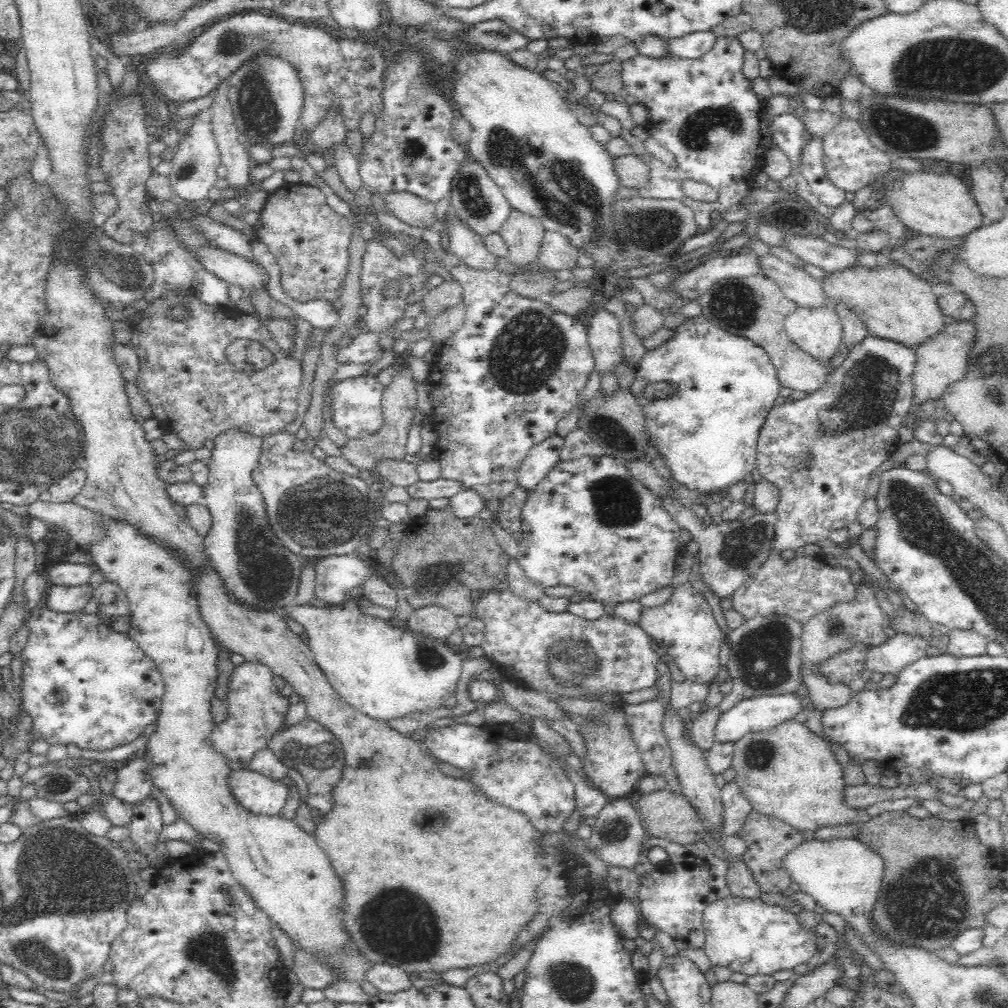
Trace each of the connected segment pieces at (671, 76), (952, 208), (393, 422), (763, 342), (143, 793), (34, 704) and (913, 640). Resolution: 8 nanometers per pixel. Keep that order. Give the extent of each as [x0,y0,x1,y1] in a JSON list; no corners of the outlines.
[[621,36,772,232],[872,170,982,238],[338,366,417,472],[695,273,829,394],[111,755,153,804],[17,605,165,751],[865,633,927,674]]

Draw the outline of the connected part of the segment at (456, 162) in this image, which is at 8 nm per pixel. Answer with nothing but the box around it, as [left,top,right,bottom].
[357,49,469,204]

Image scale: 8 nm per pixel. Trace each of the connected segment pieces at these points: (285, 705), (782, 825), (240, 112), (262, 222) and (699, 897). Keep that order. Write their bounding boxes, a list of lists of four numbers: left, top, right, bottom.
[[208,661,291,764],[736,810,804,895],[226,58,304,150],[252,181,353,303],[634,837,731,953]]

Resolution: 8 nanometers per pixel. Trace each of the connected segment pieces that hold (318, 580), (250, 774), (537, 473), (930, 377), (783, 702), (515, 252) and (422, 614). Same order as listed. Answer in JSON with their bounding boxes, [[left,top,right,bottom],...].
[[314,554,373,605],[228,767,288,815],[518,435,564,490],[912,317,976,406],[713,693,805,742],[499,209,545,270],[406,604,458,643]]

